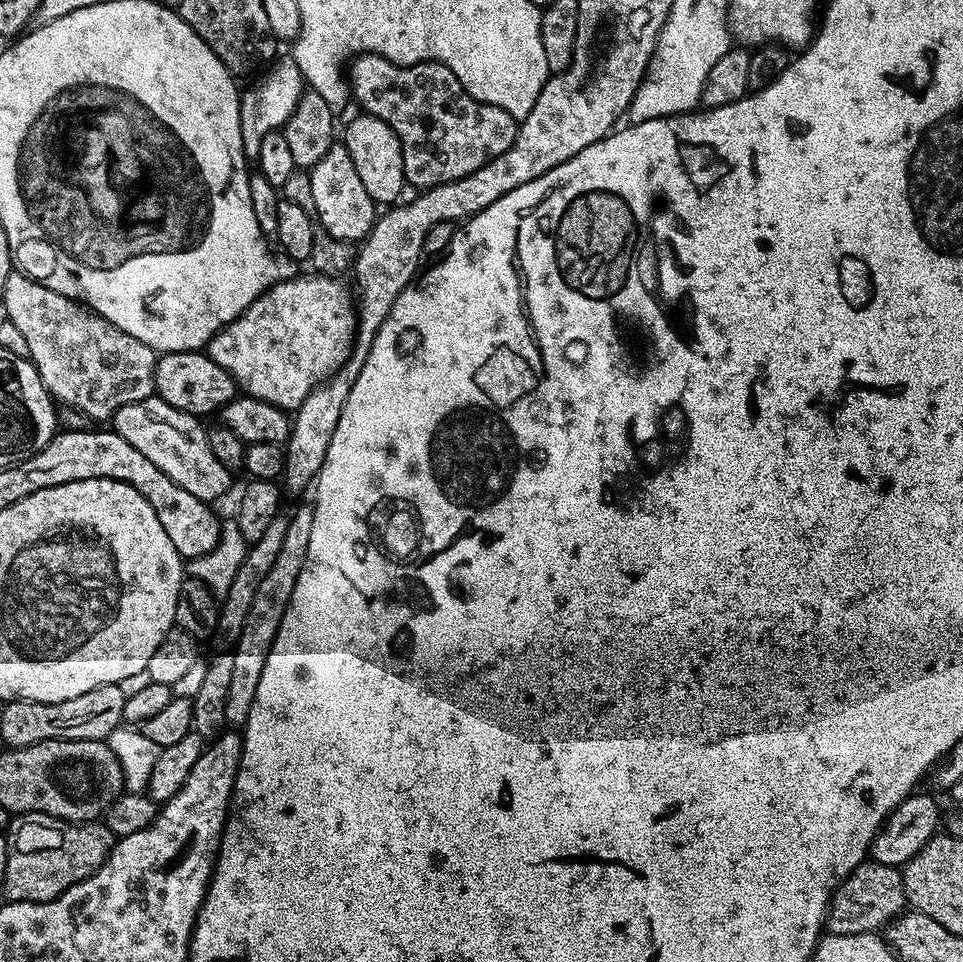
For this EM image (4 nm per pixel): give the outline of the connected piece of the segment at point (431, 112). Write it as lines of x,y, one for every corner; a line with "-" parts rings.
366,52
359,58
351,61
350,67
346,72
346,79
350,85
351,99
356,101
367,115
373,116
374,118
382,118
382,122
386,122
386,126
390,126
390,130
394,130
394,134
398,134
398,142
402,146
404,178
411,187
413,184
416,190
442,186
446,182
454,182
458,178
466,178
470,174
474,174
474,170
478,170
482,166
486,166
494,158
498,158
498,154
506,154
506,150
510,150
510,146
516,141
518,121
510,114
506,114
506,110
502,110
498,106
490,106
481,100
476,100
464,89
462,82
458,82
458,78
454,78
451,70
441,64
433,64
431,62
422,64
395,64
386,58
375,56
372,52

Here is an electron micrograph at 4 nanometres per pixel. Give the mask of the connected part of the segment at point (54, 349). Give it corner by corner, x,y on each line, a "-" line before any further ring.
19,270
12,271
10,278
6,278
6,290
2,293
2,300
4,300
3,315
10,322
14,322
14,326
18,326
19,333
26,338
32,364
38,370
49,396
55,398
61,405
76,408
87,415
92,422
97,420
108,422
122,406
144,400
155,393
154,370
158,353
150,346
146,346
146,342
138,342
138,338
130,338
130,334
118,330
118,326
93,312
81,301
66,298
42,286
37,280
31,280

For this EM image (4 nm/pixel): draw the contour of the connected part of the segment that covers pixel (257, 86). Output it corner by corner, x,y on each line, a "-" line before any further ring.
290,54
277,57
250,87
241,91
239,104
239,130
242,131
243,156
250,164
256,163
259,147
266,134
281,129
298,104
306,85
298,64

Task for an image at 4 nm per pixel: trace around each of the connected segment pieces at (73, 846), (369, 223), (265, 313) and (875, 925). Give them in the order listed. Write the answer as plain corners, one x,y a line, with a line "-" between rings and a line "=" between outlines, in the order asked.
36,818
25,820
28,821
17,830
16,837
11,837
8,846
6,870
2,873
5,901
29,900
37,904
58,898
70,886
95,874
112,852
114,837
102,822
69,824
41,822
=
333,142
330,150
322,154
322,162
311,168
310,191
314,193
315,219
334,238
360,242
375,226
378,205
366,194
366,186
362,186
362,178
358,178
358,170
354,170
350,150
346,150
344,143
=
307,274
308,276
296,276
293,280
288,278
281,279
279,284
263,292
260,297
254,301
245,312
234,322
224,325
219,332
214,334
214,338
206,345
206,351
210,359
218,362
218,366
222,366
222,370
226,370
236,380
236,387
245,396
253,396
262,402
268,402
274,406
278,406
284,412
291,413
293,410
302,406
303,400
314,389
335,375
336,371
344,363
352,353
352,344
356,340
356,302
354,292
351,287
348,288
343,283
343,279
334,276
321,276
319,274
=
871,858
865,859
832,893
828,915
824,917
824,928
829,936
879,933
895,916
905,911
906,898
900,868
886,866

